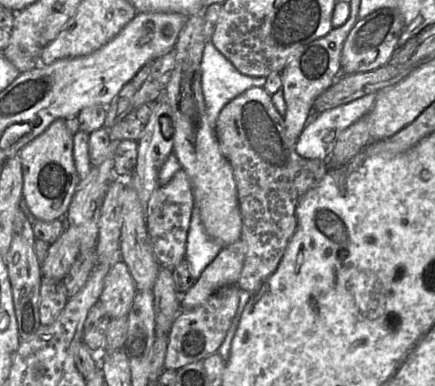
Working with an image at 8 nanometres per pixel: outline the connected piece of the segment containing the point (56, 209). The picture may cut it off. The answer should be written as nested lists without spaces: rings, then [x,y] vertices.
[[[64,118],[54,120],[47,129],[24,146],[18,153],[22,164],[22,198],[30,212],[39,220],[53,221],[66,216],[70,201],[80,179],[73,159],[73,135],[67,129]]]

